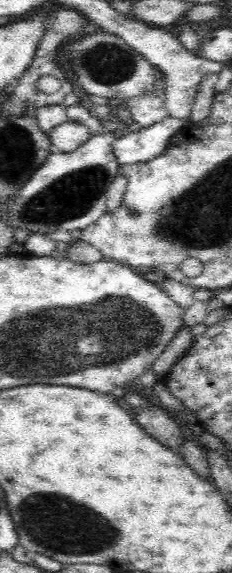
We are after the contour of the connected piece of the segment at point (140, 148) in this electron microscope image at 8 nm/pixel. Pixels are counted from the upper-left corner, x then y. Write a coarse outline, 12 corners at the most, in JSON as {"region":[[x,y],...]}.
{"region":[[171,116],[116,139],[119,165],[143,163],[165,151],[191,124]]}

